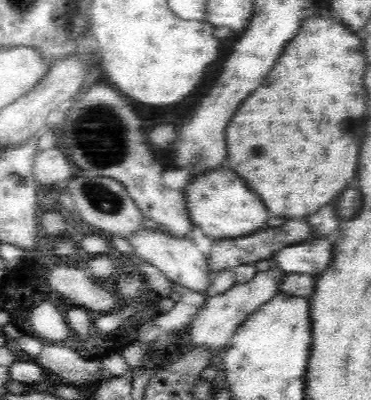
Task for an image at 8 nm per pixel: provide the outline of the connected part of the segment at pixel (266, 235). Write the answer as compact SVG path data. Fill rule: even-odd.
M295 220L285 222L279 228L263 228L259 232L253 232L249 236L241 236L241 238L229 238L229 240L215 240L213 248L209 252L209 270L211 274L219 274L219 270L227 270L227 268L237 268L243 264L257 264L259 260L271 258L275 252L279 252L281 248L289 246L289 244L299 244L299 242L307 242L311 238L315 238L315 234L311 236L311 226L309 224L301 224Z

